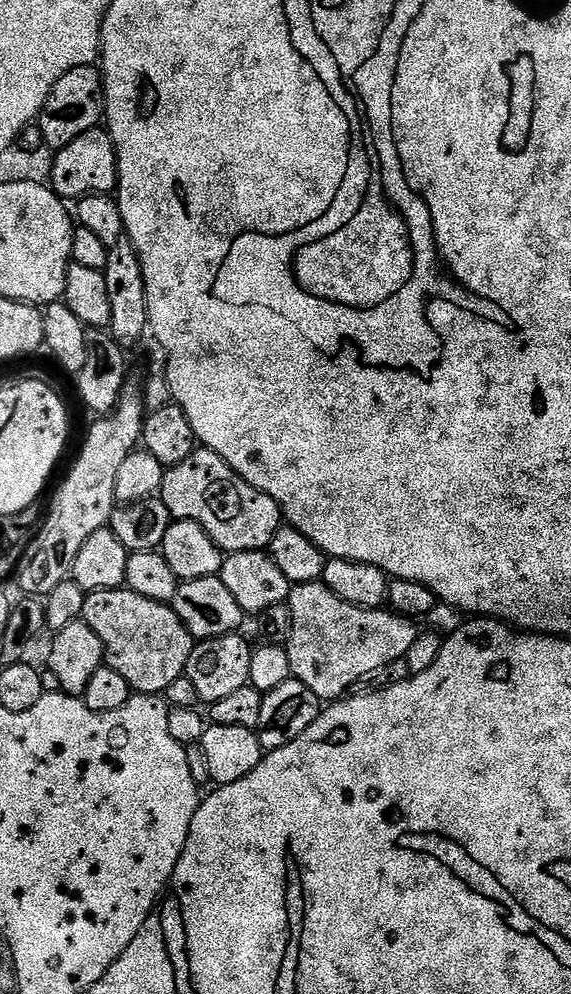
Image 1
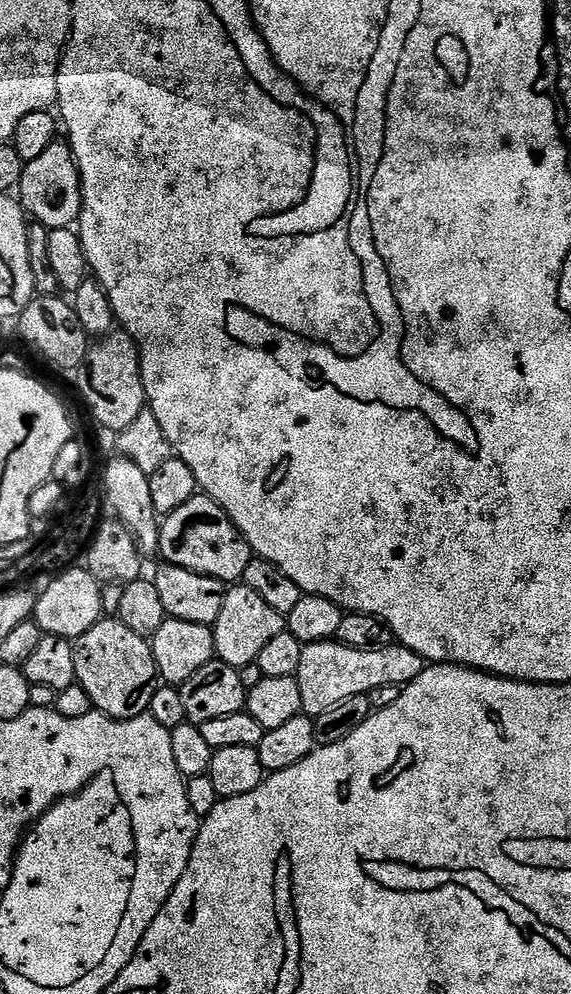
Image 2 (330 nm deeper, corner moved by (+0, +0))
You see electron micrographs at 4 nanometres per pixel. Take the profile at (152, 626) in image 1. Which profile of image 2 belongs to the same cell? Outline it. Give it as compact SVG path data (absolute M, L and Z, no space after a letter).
M101 618L97 624L90 626L90 630L86 630L86 634L74 641L72 649L76 683L82 686L82 690L86 690L86 694L90 694L90 702L95 711L115 720L129 720L148 712L150 698L154 698L158 687L158 673L152 645L145 637L130 630L130 626L126 626L118 618Z

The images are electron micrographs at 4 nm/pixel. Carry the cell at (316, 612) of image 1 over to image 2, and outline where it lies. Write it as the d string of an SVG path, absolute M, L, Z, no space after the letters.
M323 640L303 645L295 678L302 689L304 712L315 718L326 714L330 706L346 702L346 698L368 696L378 687L395 684L406 686L414 678L418 678L425 667L423 658L399 642L389 642L374 648L351 648L336 640Z

